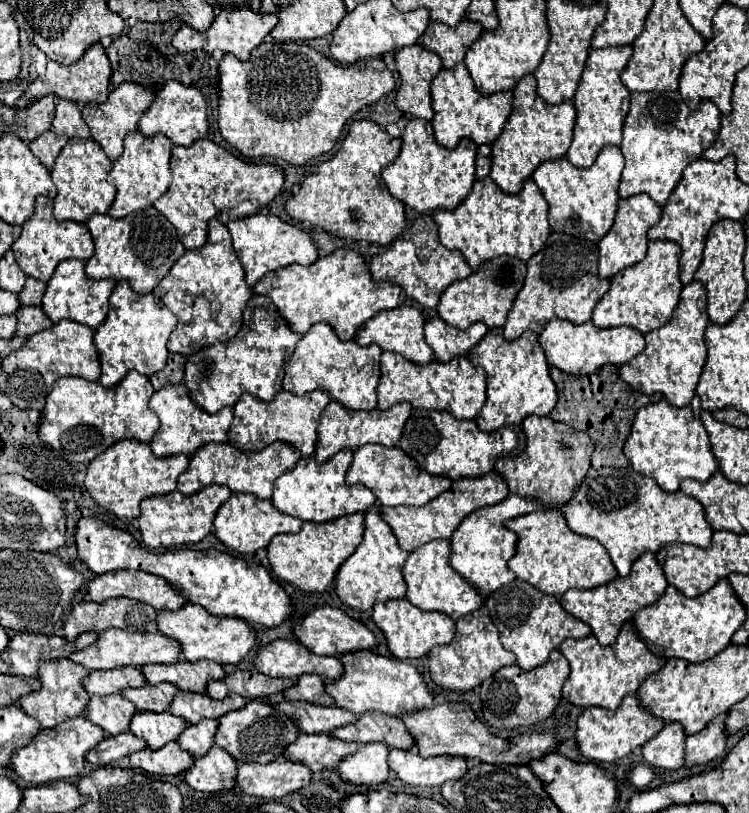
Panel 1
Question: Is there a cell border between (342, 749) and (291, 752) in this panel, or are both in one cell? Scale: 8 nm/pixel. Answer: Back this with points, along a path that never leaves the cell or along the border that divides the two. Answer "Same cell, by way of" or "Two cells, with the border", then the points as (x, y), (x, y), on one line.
Same cell, by way of (310, 750)

